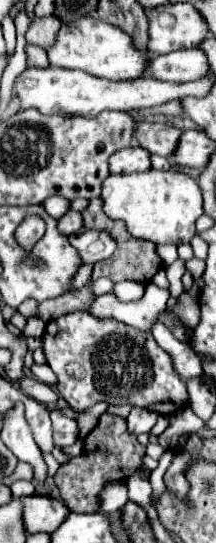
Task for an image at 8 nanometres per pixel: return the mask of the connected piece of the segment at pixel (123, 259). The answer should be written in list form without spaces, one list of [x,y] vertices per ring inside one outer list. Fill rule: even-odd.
[[[99,198],[91,200],[89,206],[81,214],[83,214],[83,228],[109,232],[115,238],[115,242],[117,242],[117,250],[113,252],[113,256],[93,266],[93,274],[91,274],[93,280],[97,280],[101,276],[107,276],[113,282],[119,282],[119,280],[135,280],[135,282],[141,282],[141,284],[151,282],[151,278],[155,276],[155,272],[163,266],[161,258],[157,256],[157,250],[155,250],[157,246],[155,244],[151,244],[147,240],[135,240],[133,236],[127,236],[123,224],[119,224],[119,220],[107,220],[107,216],[103,216],[103,210],[99,208]]]

